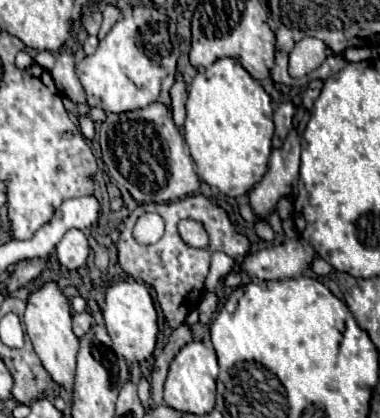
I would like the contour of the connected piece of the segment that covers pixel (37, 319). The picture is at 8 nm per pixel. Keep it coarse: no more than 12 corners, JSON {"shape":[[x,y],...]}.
{"shape":[[56,282],[28,296],[26,332],[46,372],[72,392],[78,338]]}

